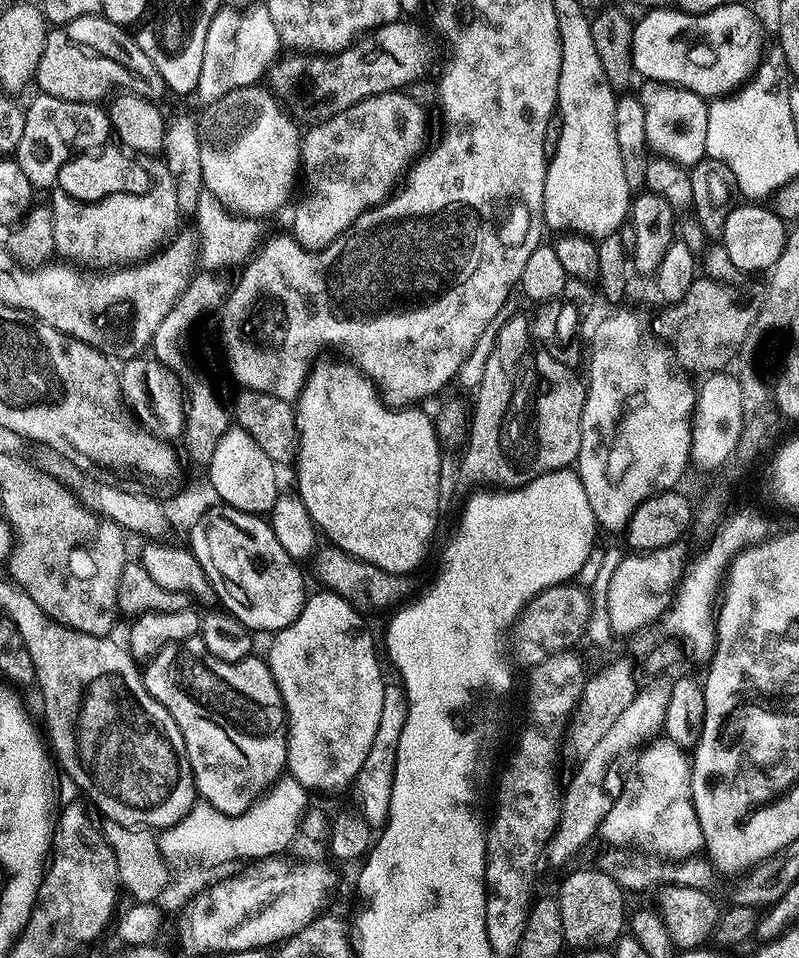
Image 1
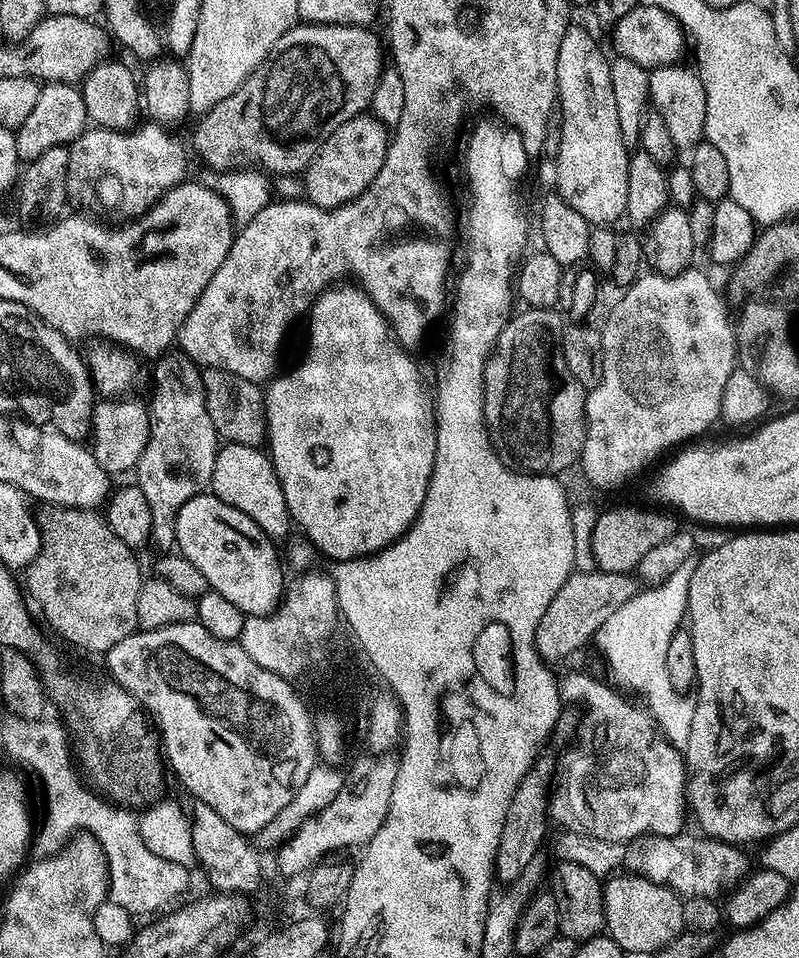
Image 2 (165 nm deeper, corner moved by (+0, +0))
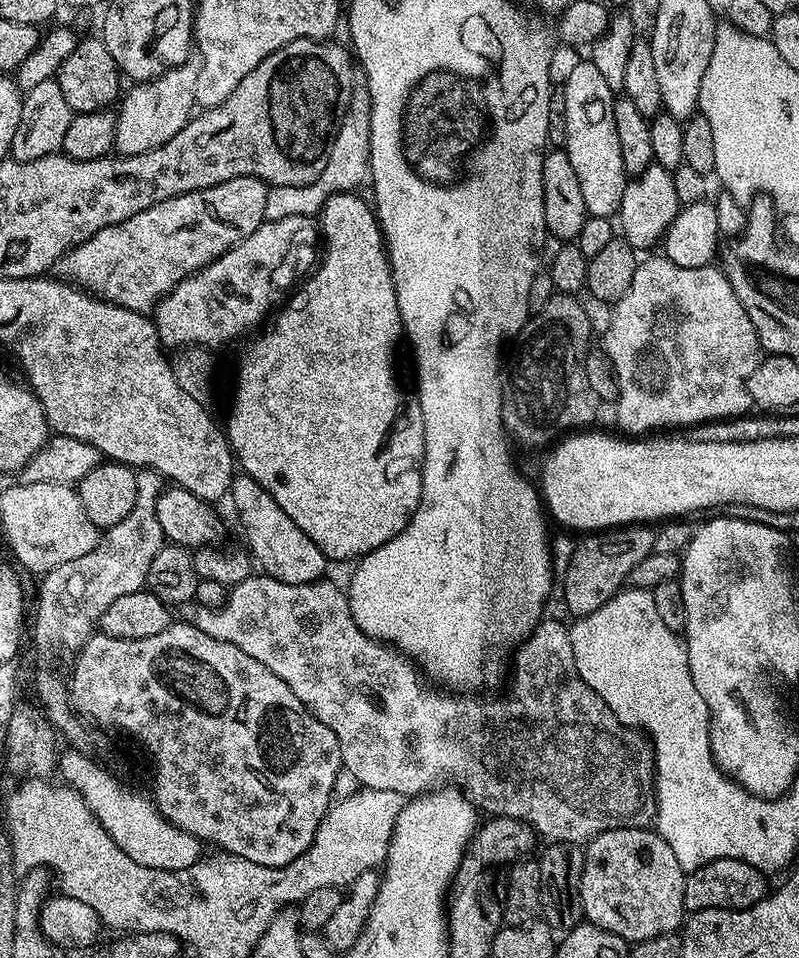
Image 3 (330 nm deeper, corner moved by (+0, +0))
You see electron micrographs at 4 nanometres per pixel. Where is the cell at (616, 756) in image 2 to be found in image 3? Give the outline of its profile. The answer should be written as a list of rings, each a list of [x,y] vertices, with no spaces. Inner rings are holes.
[[[263,574],[247,576],[238,582],[228,593],[226,602],[220,608],[207,608],[195,602],[179,605],[178,616],[183,623],[202,630],[202,634],[210,634],[210,638],[218,638],[218,642],[230,642],[230,646],[238,646],[242,654],[250,654],[254,662],[262,662],[266,670],[270,670],[290,690],[294,690],[294,698],[307,706],[312,715],[319,718],[330,730],[334,730],[334,738],[340,743],[340,762],[343,771],[354,774],[360,788],[373,788],[374,790],[394,790],[407,798],[420,796],[423,792],[430,792],[441,785],[448,786],[455,782],[462,789],[465,796],[473,804],[484,808],[489,817],[509,816],[520,819],[535,828],[537,835],[545,841],[557,844],[587,845],[598,834],[606,830],[619,828],[652,828],[656,822],[656,753],[652,751],[652,741],[643,731],[628,728],[606,706],[590,686],[578,674],[578,666],[574,658],[572,633],[569,625],[559,624],[556,620],[541,619],[536,629],[528,635],[528,639],[519,645],[514,652],[516,665],[512,668],[512,685],[505,696],[492,696],[496,694],[453,694],[448,690],[441,690],[426,682],[415,664],[403,652],[392,646],[385,646],[379,640],[370,638],[354,622],[348,605],[348,593],[343,587],[331,584],[328,578],[321,578],[305,584],[291,584],[278,582],[278,578],[270,578]]]

